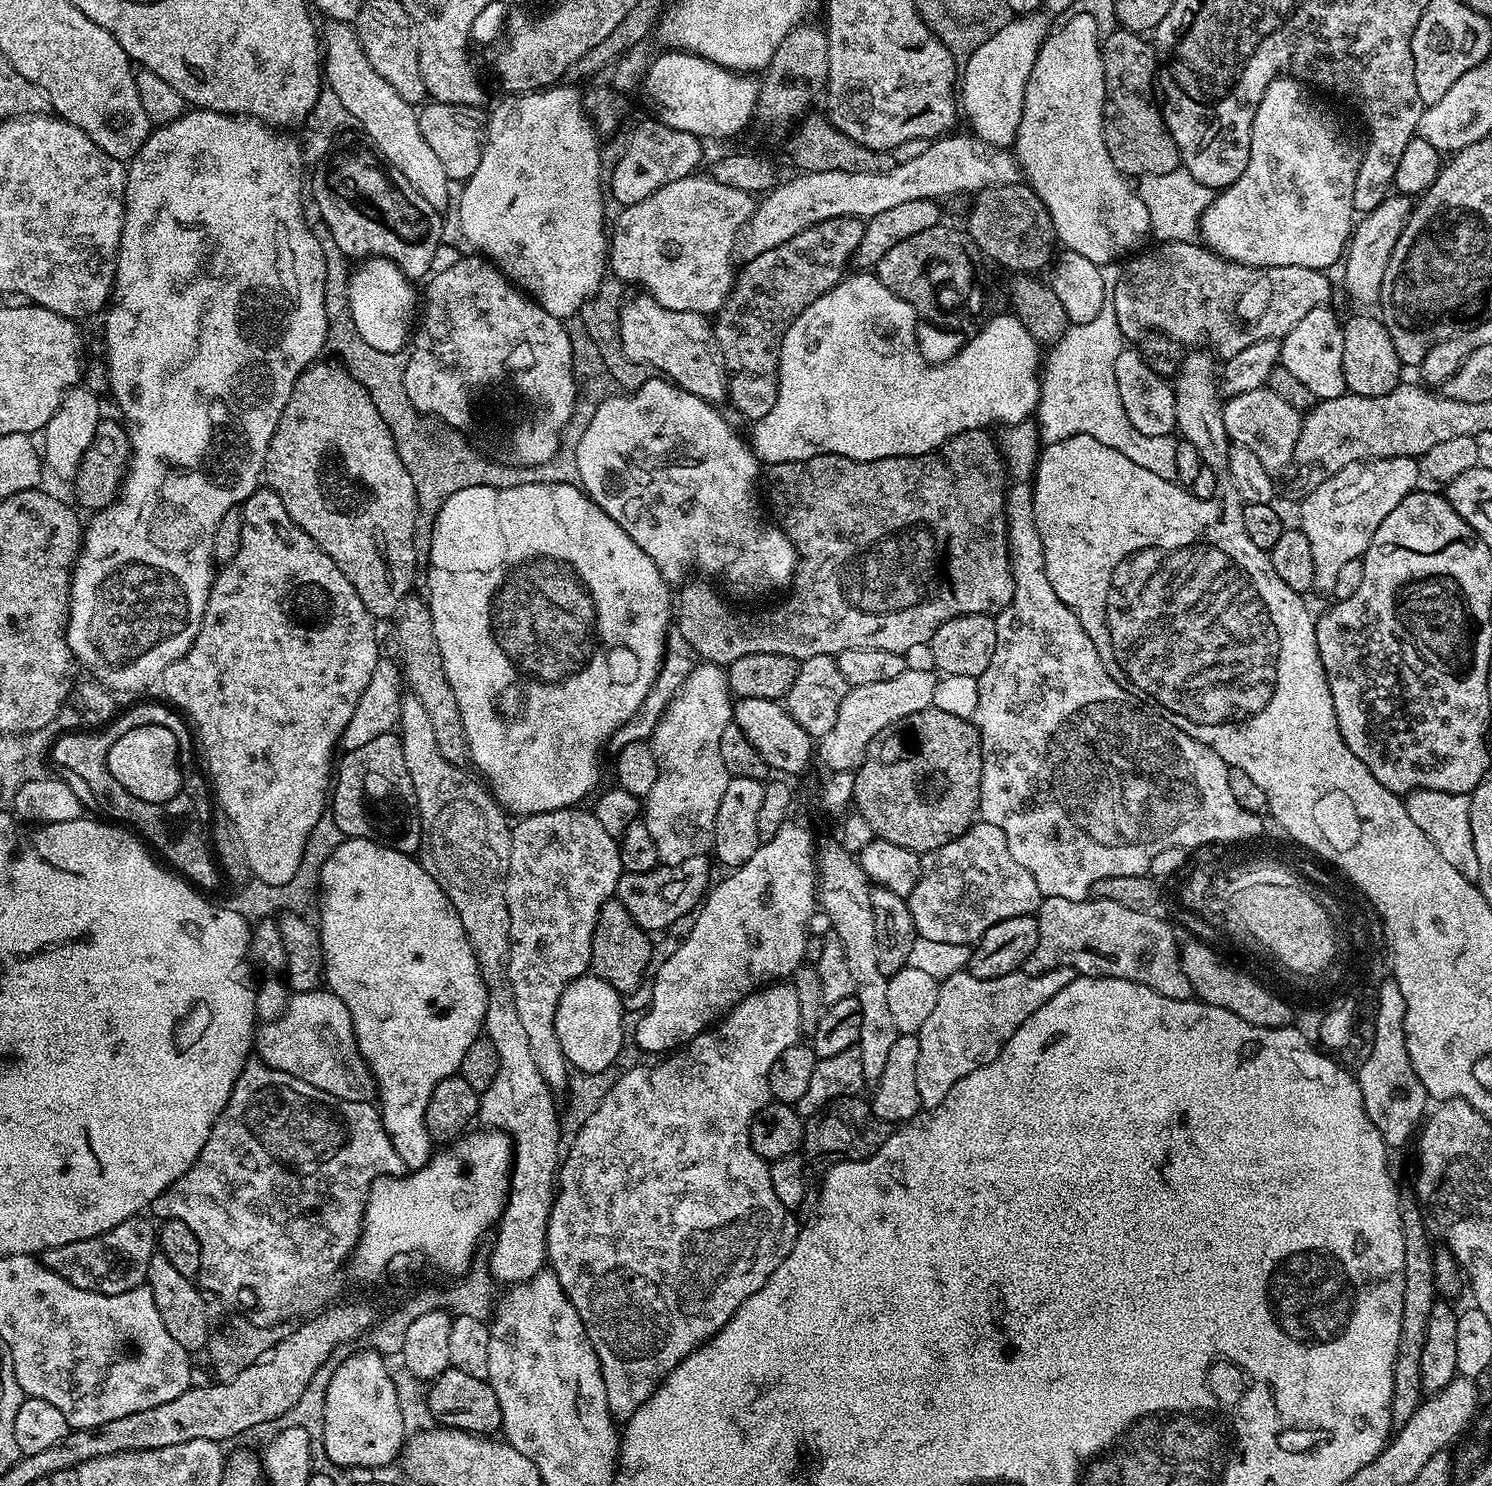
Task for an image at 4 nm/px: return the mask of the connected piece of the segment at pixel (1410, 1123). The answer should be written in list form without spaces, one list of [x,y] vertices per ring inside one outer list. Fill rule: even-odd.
[[[1385,978],[1381,982],[1376,1000],[1374,999],[1374,1007],[1376,1021],[1370,1040],[1372,1049],[1361,1062],[1360,1072],[1355,1073],[1355,1078],[1362,1090],[1362,1102],[1366,1106],[1370,1122],[1374,1122],[1378,1134],[1382,1134],[1385,1145],[1395,1150],[1402,1147],[1412,1135],[1412,1139],[1417,1135],[1429,1111],[1430,1093],[1427,1084],[1420,1081],[1418,1074],[1414,1074],[1412,1053],[1406,1050],[1406,998],[1394,979]]]

